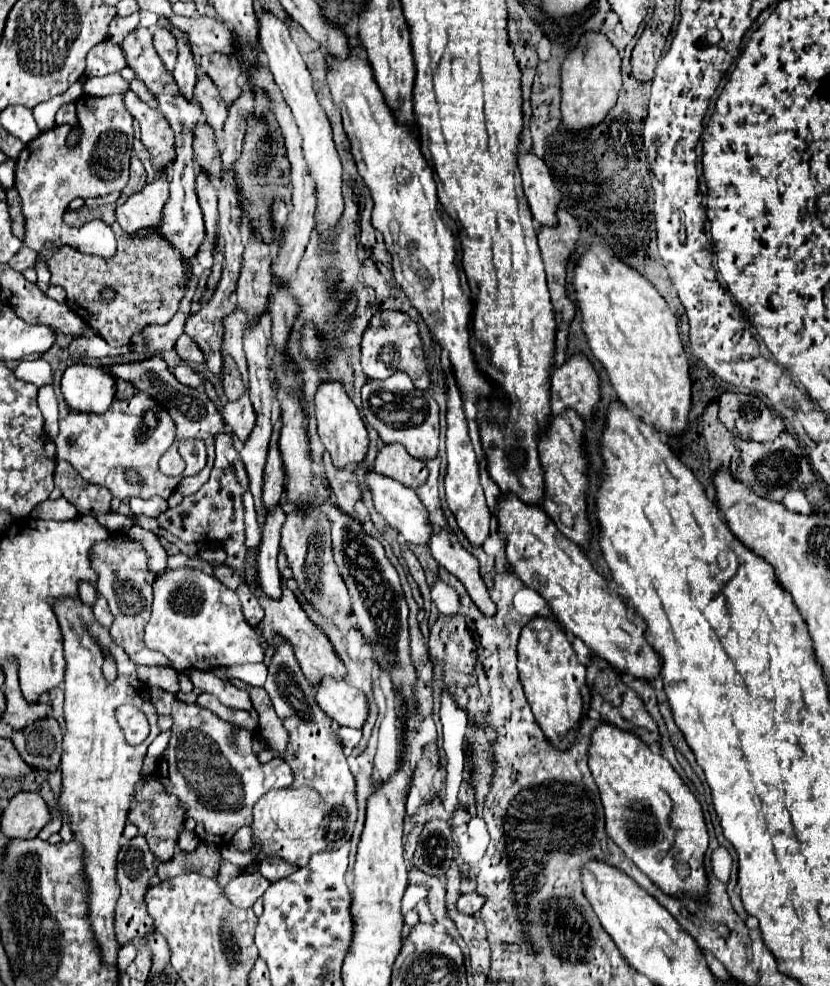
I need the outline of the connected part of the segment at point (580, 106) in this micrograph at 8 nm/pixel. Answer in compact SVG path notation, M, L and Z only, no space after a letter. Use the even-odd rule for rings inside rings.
M587 33L579 45L569 51L561 71L561 123L571 133L599 125L617 103L621 91L621 55L603 33Z

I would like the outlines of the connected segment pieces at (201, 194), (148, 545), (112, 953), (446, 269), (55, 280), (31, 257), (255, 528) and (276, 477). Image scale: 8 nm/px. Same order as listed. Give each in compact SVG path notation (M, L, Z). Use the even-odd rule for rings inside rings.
M205 173L197 175L197 197L199 197L199 205L205 215L207 241L211 243L211 249L215 249L219 237L217 233L217 191Z
M131 527L125 533L125 537L143 543L143 547L145 547L145 551L149 555L149 567L151 567L151 571L165 571L167 569L167 551L163 549L161 541L153 533L149 533L149 531L141 529L141 527Z
M57 599L55 605L55 615L59 619L63 639L65 639L65 735L63 735L63 757L61 757L61 771L63 771L63 793L59 795L59 805L63 811L69 813L69 827L75 833L75 841L81 841L85 847L85 873L89 879L89 919L91 927L95 931L95 939L101 945L101 955L105 963L115 965L117 963L117 953L119 945L115 943L115 931L113 931L113 919L115 919L115 903L119 897L119 885L115 881L115 865L117 865L117 853L119 853L119 841L123 827L127 823L127 815L131 811L131 801L135 797L135 785L141 781L141 765L143 757L147 753L149 743L161 733L157 725L157 711L151 705L151 695L149 687L139 681L137 677L137 667L127 659L127 653L111 639L109 627L103 627L99 621L93 617L93 607L85 605L81 599ZM103 643L111 649L115 663L117 663L117 679L107 681L103 677L101 665L103 665L103 653L101 647L97 645ZM123 703L133 703L139 709L145 711L149 725L151 725L151 735L141 743L141 745L129 745L117 719L115 719L115 709Z
M353 41L353 45L349 59L337 61L329 57L327 81L333 101L343 115L357 171L375 201L373 227L385 237L385 245L393 257L397 283L419 309L435 335L435 341L449 353L463 399L477 403L483 395L489 395L493 387L475 371L475 359L469 347L473 303L471 289L461 267L459 239L455 239L453 223L447 219L447 213L437 199L433 169L421 155L417 135L411 135L407 127L399 127L395 123L395 117L391 117L391 109L373 79L369 63L361 55L361 47L357 41Z
M115 205L103 207L81 207L75 211L67 211L63 215L69 225L83 225L91 219L109 221L115 237L117 237L117 253L111 259L99 259L93 255L83 255L73 247L59 247L41 251L39 259L47 263L51 271L51 285L61 285L67 291L67 305L75 311L91 329L95 329L111 347L123 347L129 343L133 333L139 333L145 325L169 323L173 315L179 311L179 303L187 289L187 279L183 273L183 265L179 263L179 255L167 245L165 239L159 239L157 233L137 231L125 233L115 221ZM109 287L113 289L113 299L103 301L101 291Z
M23 245L23 247L9 259L9 267L21 273L21 271L33 267L33 265L35 265L35 259L37 259L37 253L35 253L33 249L29 249L29 247Z
M245 491L242 499L245 507L245 547L253 549L255 545L261 543L261 525L257 523L251 492Z
M281 419L273 425L273 435L271 435L271 445L269 445L269 455L267 455L267 467L265 467L265 483L263 483L263 503L267 507L273 507L279 503L279 497L283 493L285 485L285 469L283 469L283 459L279 451L279 431L283 423Z

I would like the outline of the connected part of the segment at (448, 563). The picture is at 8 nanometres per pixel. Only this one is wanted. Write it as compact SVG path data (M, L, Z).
M435 529L433 537L429 541L429 549L431 549L435 561L465 585L469 597L473 599L473 603L479 607L479 611L485 617L491 617L497 613L495 603L479 573L477 559L467 549L461 547L461 543L457 541L455 535L451 535L443 529Z

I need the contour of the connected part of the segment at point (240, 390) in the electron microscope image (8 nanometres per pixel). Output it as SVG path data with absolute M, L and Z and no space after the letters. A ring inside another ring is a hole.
M225 357L225 363L223 363L223 387L225 387L225 395L227 395L229 401L237 401L245 393L243 379L241 379L241 373L239 373L237 363L233 361L233 357Z

